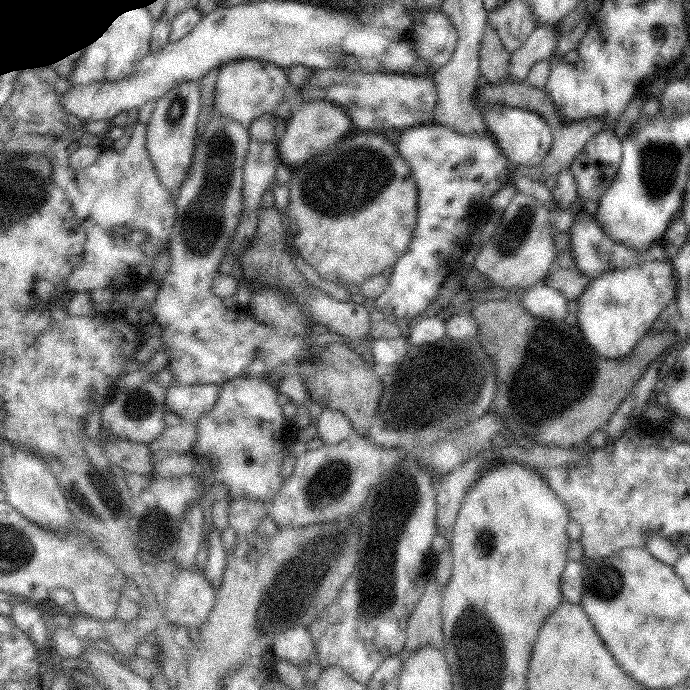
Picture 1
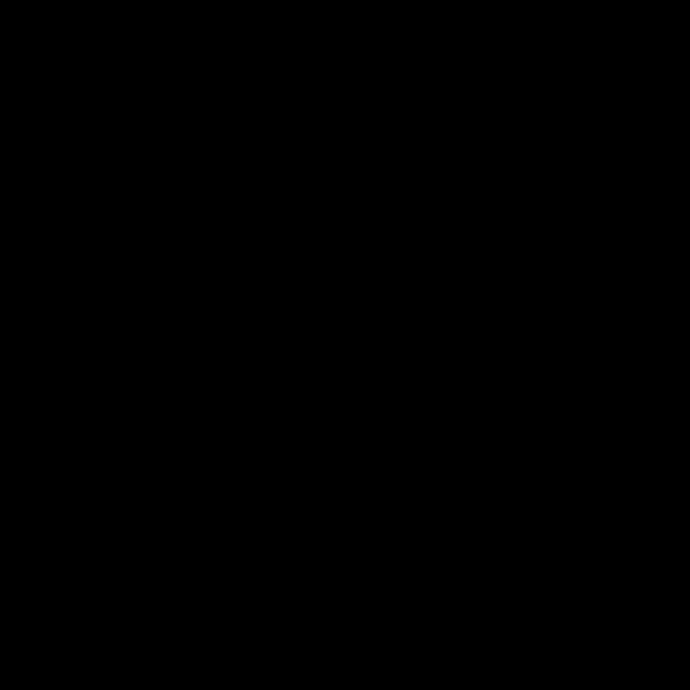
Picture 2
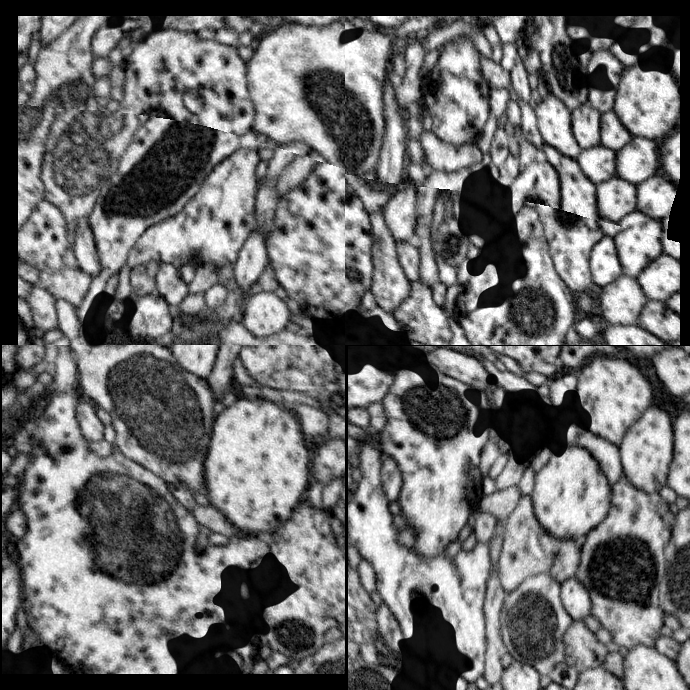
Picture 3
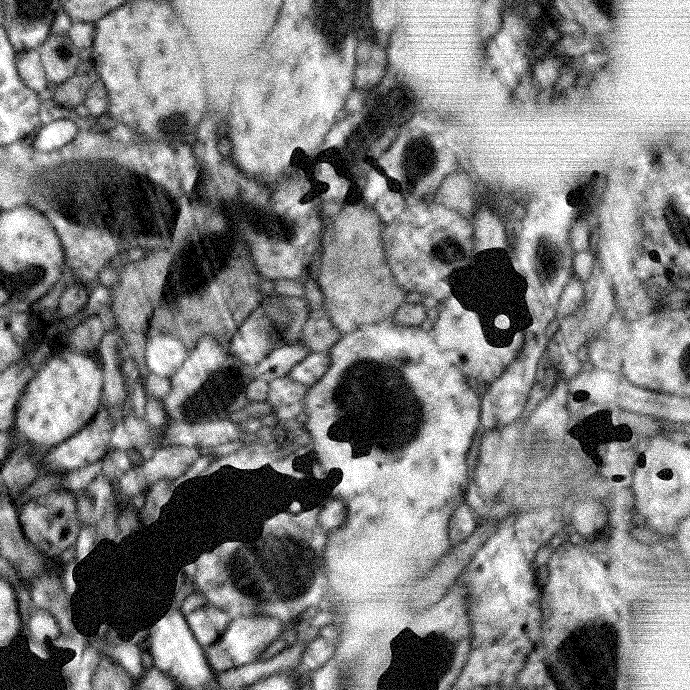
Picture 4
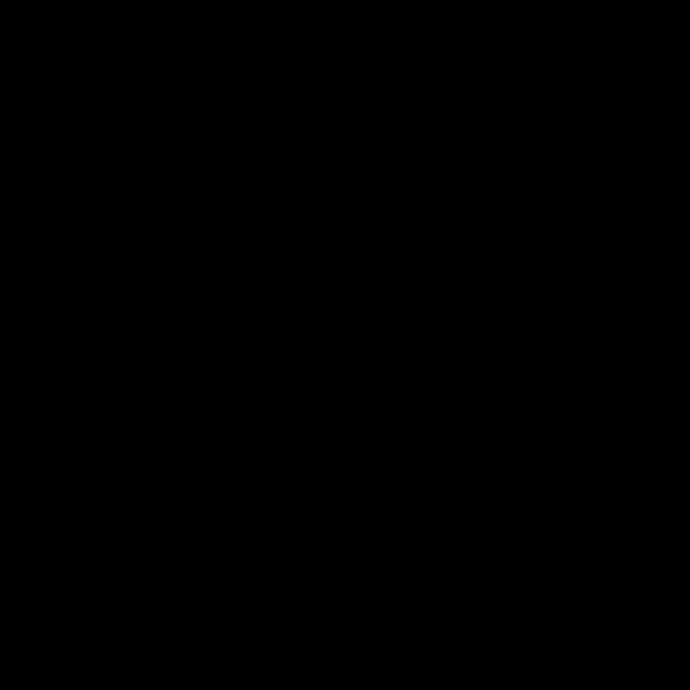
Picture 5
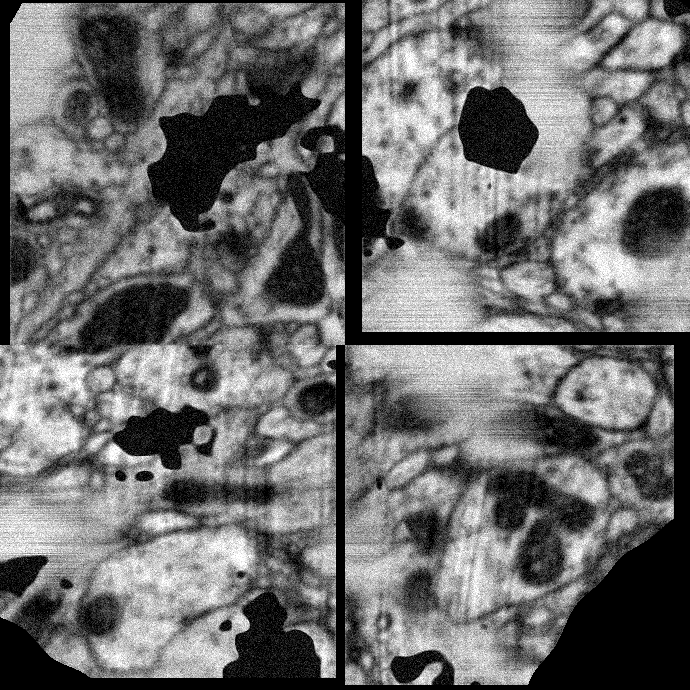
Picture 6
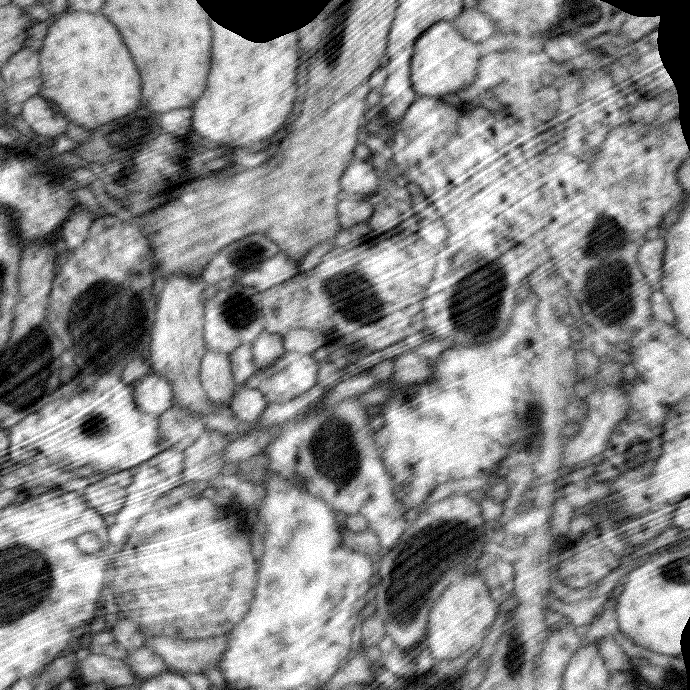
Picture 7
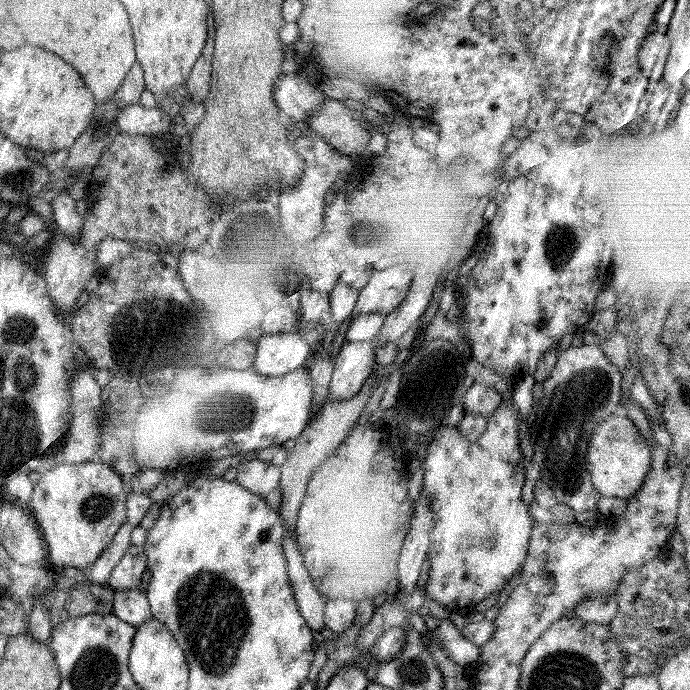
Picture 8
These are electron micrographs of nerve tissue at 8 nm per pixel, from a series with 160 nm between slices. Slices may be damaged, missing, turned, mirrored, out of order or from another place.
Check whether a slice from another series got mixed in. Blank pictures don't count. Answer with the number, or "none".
3

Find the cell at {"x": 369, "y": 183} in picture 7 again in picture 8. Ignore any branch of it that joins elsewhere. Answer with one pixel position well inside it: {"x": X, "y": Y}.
{"x": 295, "y": 97}

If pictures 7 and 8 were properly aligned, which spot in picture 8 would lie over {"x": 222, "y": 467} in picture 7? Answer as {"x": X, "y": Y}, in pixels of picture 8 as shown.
{"x": 356, "y": 401}

